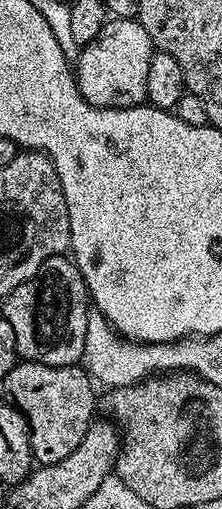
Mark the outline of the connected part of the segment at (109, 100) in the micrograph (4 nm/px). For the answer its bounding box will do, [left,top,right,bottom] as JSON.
[74,18,154,108]

